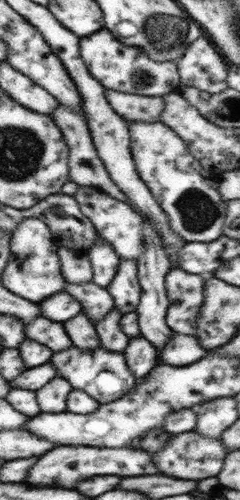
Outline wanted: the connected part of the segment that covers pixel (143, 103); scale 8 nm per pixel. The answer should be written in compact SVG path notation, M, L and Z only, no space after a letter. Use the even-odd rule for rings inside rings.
M110 89L105 95L110 106L126 121L158 122L165 107L163 97L140 96Z

